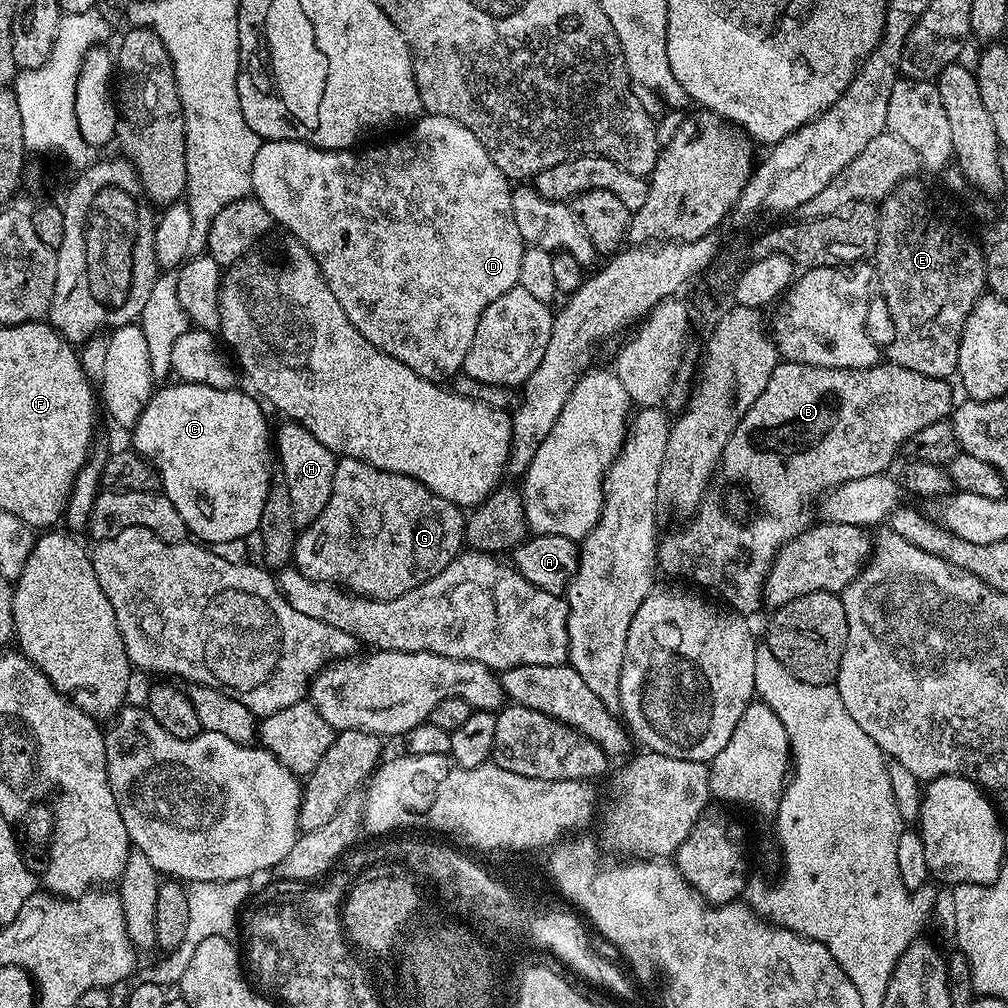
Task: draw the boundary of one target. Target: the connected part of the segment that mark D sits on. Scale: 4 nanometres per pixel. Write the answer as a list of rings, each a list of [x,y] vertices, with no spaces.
[[[424,114],[408,130],[405,136],[400,136],[389,144],[376,144],[365,152],[315,148],[301,140],[263,141],[258,154],[254,156],[251,195],[272,215],[277,225],[289,228],[296,235],[295,239],[307,246],[318,262],[334,298],[338,298],[342,310],[346,310],[346,318],[354,322],[354,326],[371,344],[390,354],[390,358],[398,358],[402,366],[410,366],[410,370],[414,370],[414,374],[422,378],[448,382],[463,369],[470,342],[474,342],[474,330],[478,330],[478,318],[482,318],[482,310],[486,310],[486,306],[490,306],[494,298],[502,298],[506,290],[519,285],[518,270],[522,266],[522,254],[526,245],[514,222],[512,188],[508,177],[502,174],[502,170],[498,170],[498,166],[494,166],[490,154],[486,154],[486,146],[482,146],[482,142],[478,142],[478,138],[474,138],[474,134],[466,130],[466,126],[454,122],[454,118]]]

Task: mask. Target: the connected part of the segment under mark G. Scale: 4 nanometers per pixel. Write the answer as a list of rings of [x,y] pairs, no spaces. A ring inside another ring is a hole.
[[[346,456],[336,461],[334,486],[326,510],[296,537],[294,566],[306,578],[338,584],[369,600],[398,598],[446,570],[452,559],[460,555],[466,544],[465,519],[465,513],[457,505],[434,494],[422,482],[402,474],[383,472]]]

